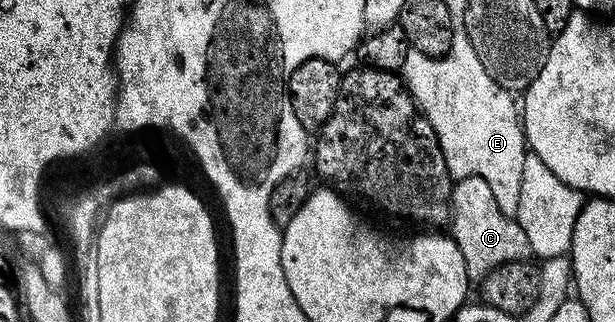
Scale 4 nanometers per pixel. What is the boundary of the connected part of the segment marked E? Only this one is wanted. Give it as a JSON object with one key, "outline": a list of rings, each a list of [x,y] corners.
{"outline":[[[459,40],[459,44],[457,41],[452,48],[454,61],[437,56],[427,56],[422,60],[424,54],[411,50],[400,72],[422,115],[428,118],[432,130],[436,130],[451,177],[455,181],[469,176],[484,178],[484,182],[492,186],[500,210],[515,217],[528,153],[520,108],[515,97],[488,74],[469,40]]]}

